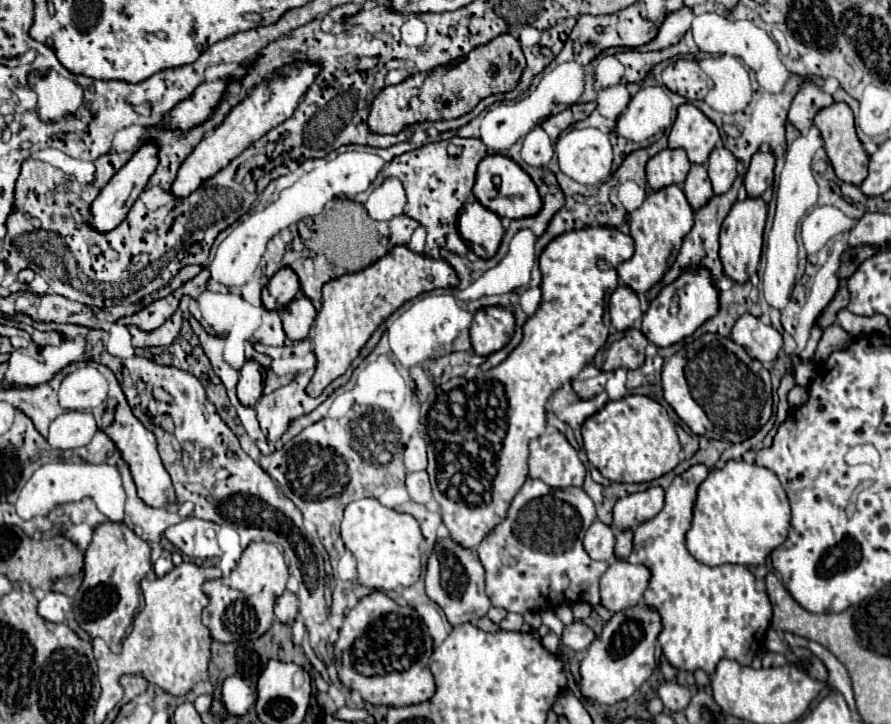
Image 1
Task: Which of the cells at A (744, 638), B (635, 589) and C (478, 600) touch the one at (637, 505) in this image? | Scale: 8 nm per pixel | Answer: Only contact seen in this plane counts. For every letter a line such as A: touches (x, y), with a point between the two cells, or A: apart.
A: touches (655, 515)
B: apart
C: apart

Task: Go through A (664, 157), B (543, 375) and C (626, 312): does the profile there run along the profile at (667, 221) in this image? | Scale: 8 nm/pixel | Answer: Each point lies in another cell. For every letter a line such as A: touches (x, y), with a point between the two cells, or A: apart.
A: touches (666, 187)
B: touches (627, 259)
C: touches (628, 287)

